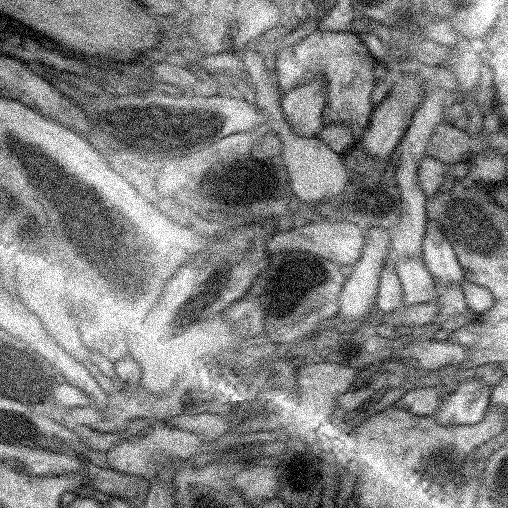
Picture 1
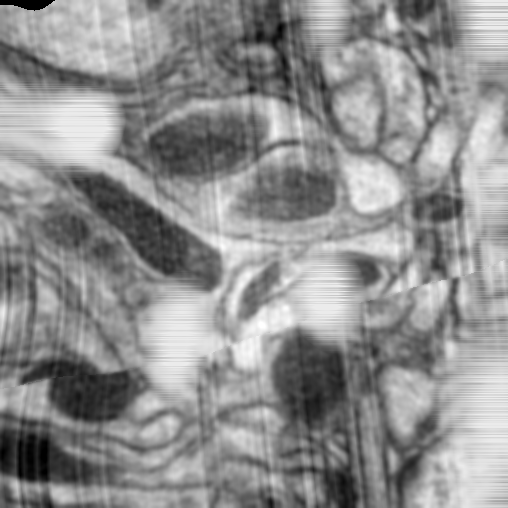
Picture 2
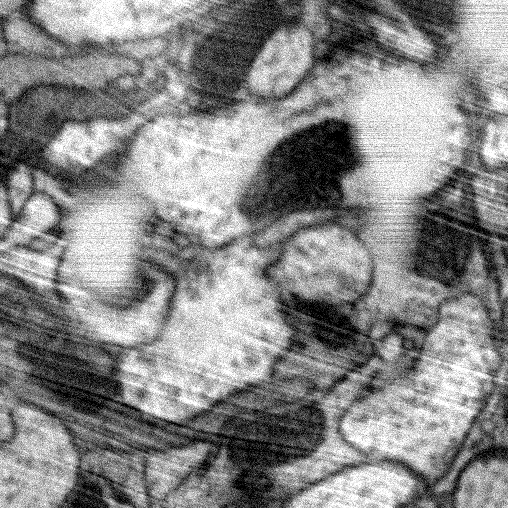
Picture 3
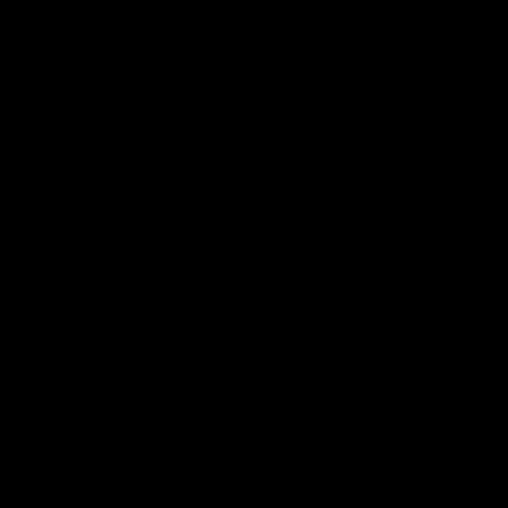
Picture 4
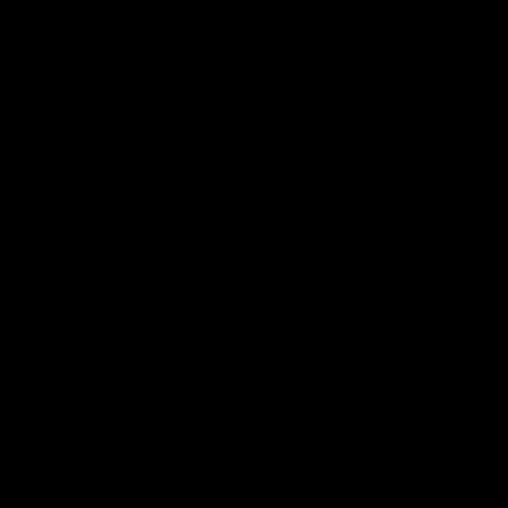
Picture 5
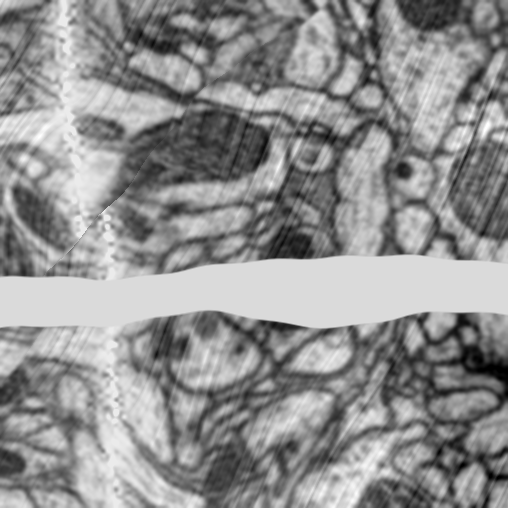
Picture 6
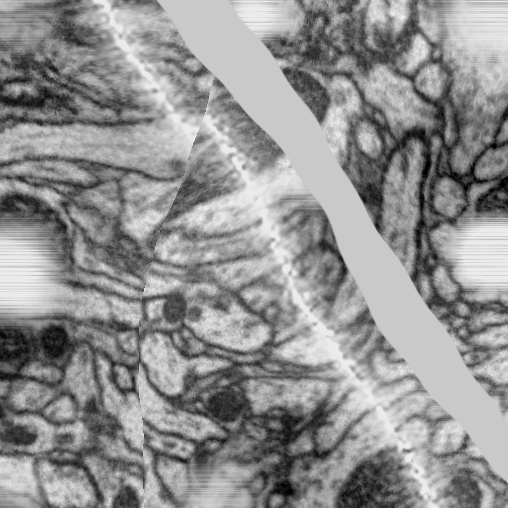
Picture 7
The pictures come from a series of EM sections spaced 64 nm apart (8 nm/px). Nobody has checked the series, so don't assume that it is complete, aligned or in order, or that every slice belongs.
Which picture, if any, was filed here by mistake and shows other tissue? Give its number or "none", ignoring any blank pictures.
3

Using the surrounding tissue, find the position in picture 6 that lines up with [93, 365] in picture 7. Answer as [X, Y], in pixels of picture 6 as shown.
[84, 404]

